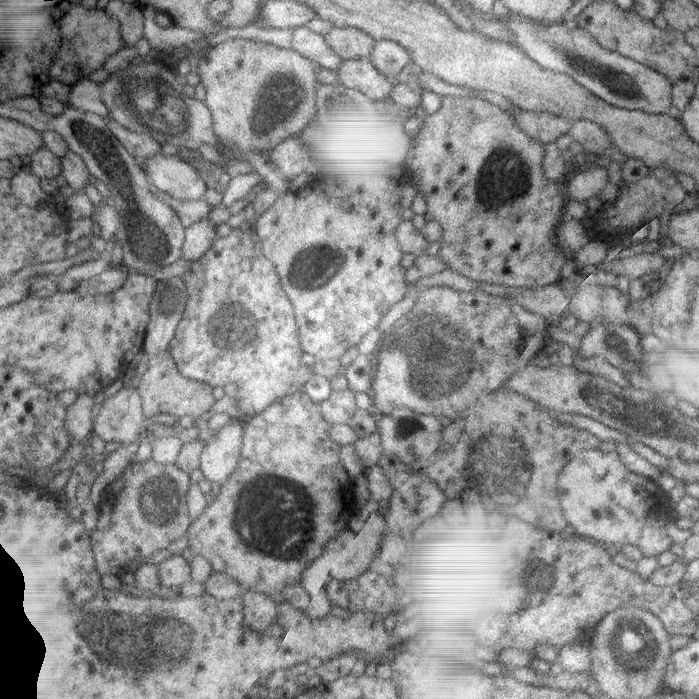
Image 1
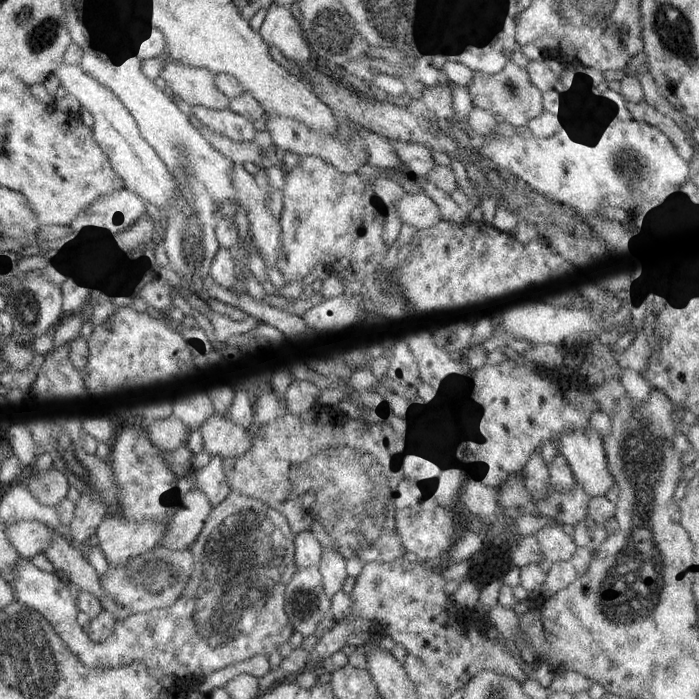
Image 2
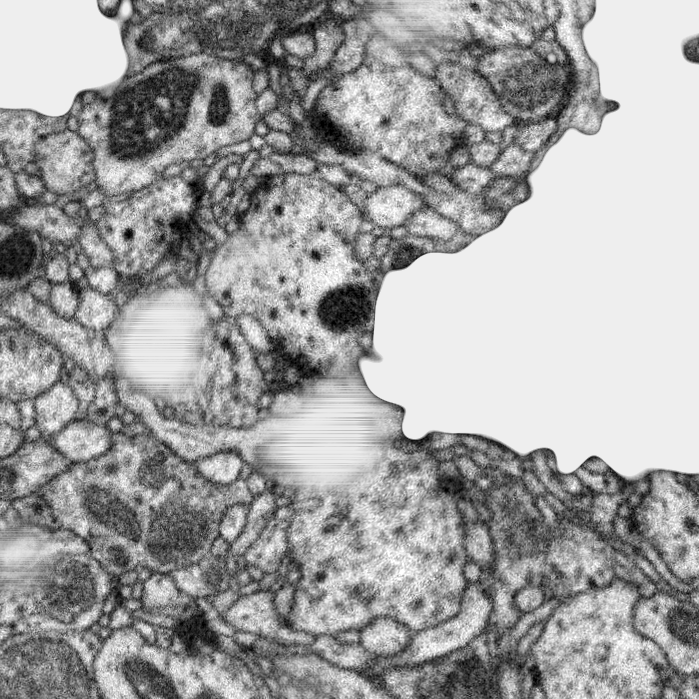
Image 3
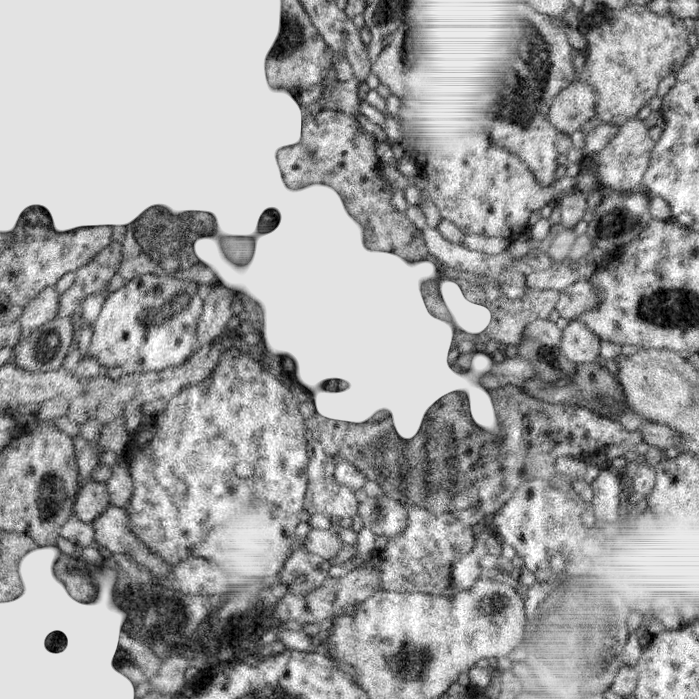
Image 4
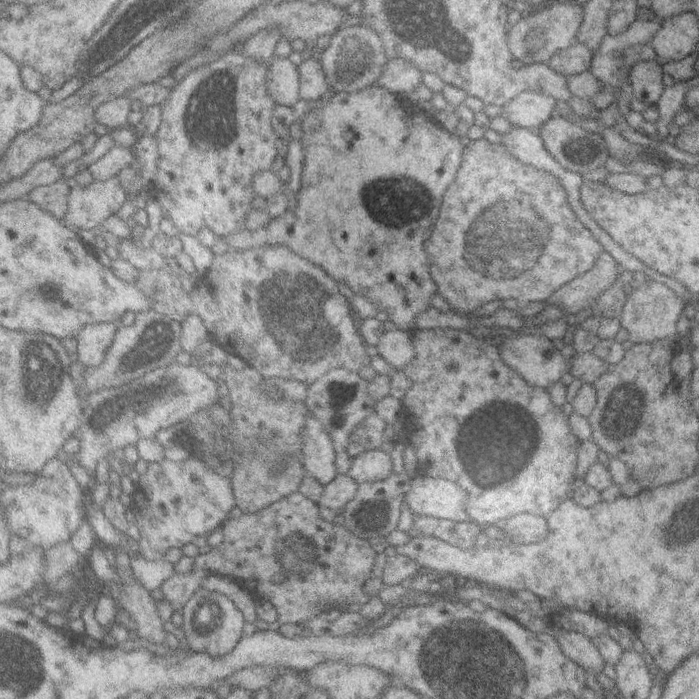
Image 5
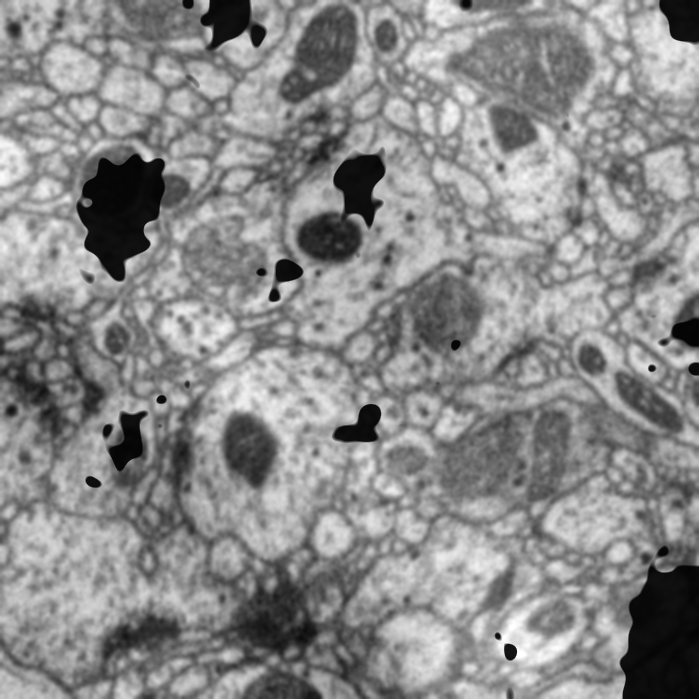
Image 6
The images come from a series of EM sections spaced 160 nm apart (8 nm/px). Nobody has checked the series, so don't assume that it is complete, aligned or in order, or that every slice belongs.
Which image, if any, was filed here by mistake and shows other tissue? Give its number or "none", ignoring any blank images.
none

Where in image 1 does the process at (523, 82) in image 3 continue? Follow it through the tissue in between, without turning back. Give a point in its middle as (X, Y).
(91, 38)

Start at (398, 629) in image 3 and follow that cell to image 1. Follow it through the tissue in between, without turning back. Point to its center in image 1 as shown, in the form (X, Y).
(259, 611)

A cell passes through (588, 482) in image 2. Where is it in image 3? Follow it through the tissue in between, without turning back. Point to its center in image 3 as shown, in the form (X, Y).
(52, 413)

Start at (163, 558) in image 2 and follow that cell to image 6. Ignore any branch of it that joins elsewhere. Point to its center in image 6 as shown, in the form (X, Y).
(331, 535)

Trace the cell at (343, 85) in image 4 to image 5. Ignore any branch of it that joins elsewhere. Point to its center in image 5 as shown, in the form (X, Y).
(399, 76)

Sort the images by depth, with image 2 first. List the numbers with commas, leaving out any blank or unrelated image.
2, 1, 5, 6, 4, 3

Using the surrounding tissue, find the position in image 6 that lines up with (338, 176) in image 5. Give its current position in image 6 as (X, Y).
(394, 192)

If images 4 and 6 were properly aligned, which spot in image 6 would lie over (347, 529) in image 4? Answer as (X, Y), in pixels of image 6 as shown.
(376, 537)

